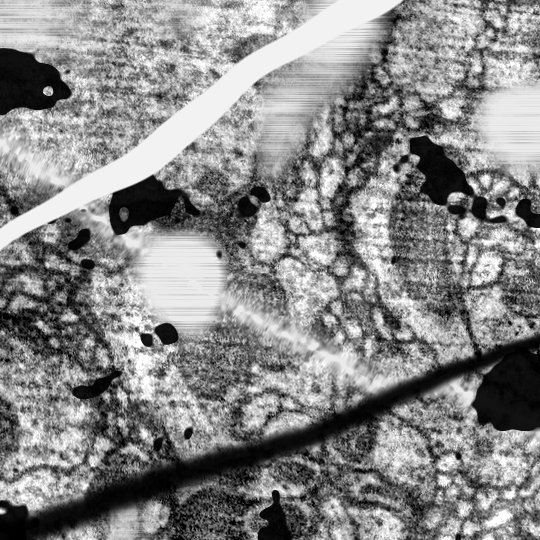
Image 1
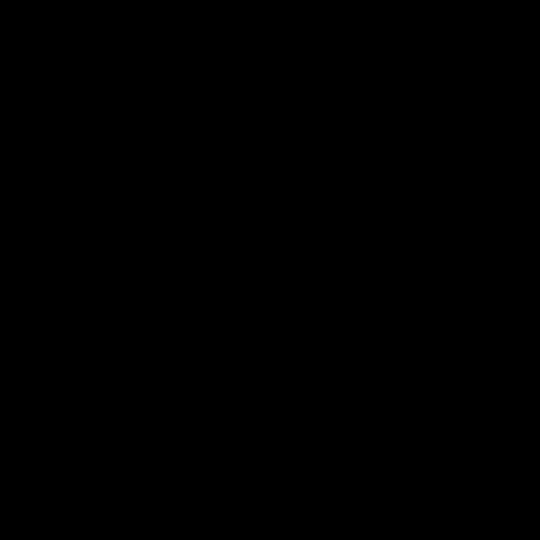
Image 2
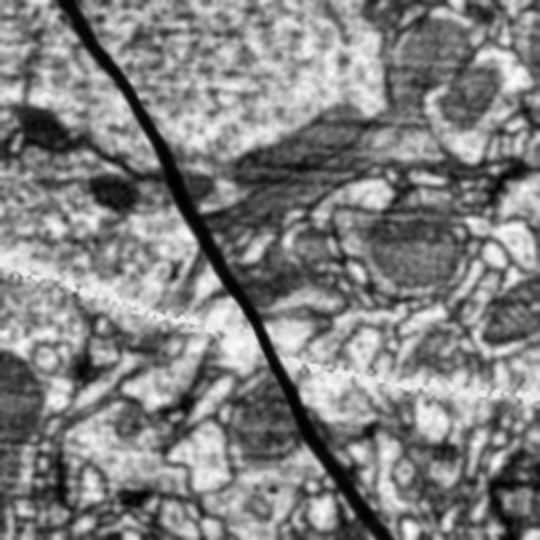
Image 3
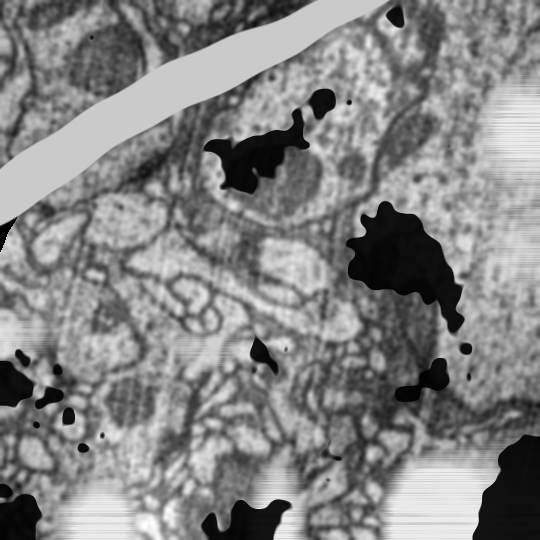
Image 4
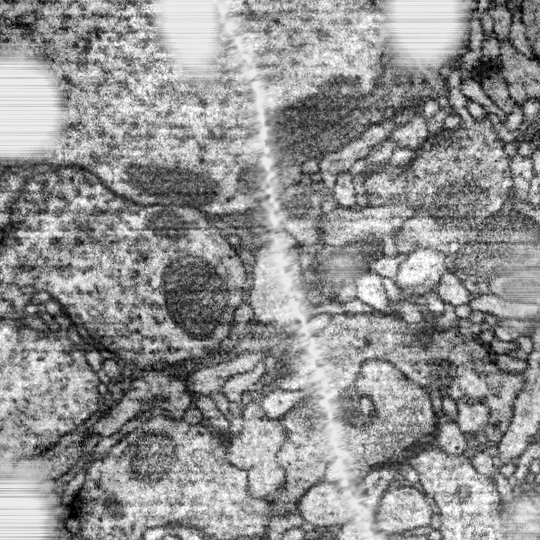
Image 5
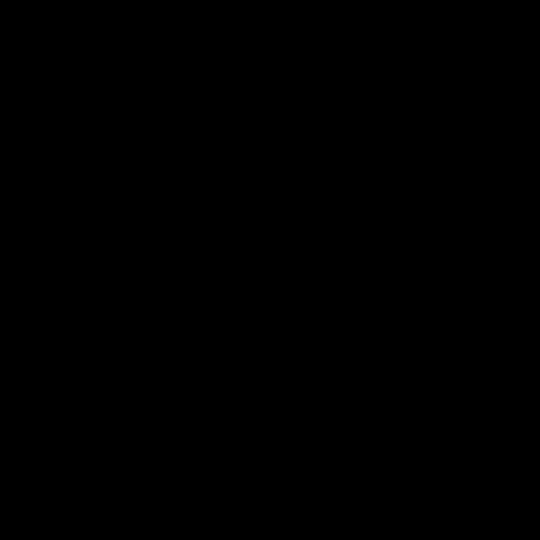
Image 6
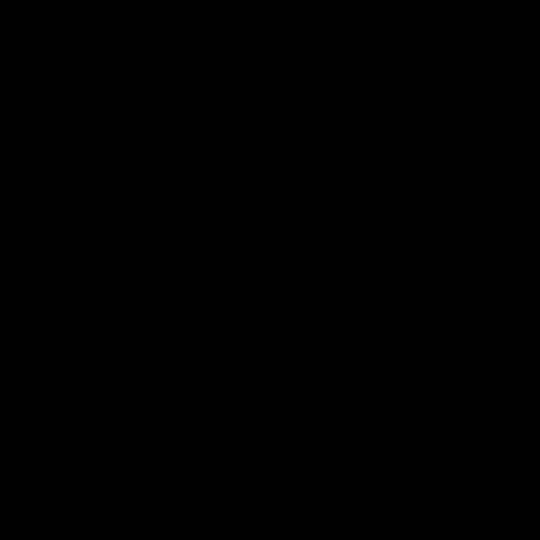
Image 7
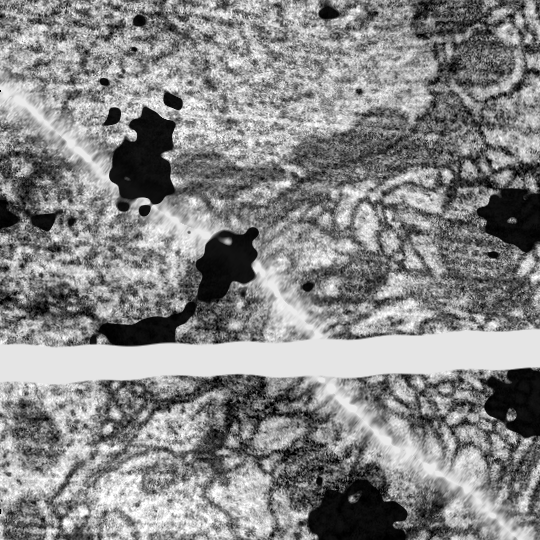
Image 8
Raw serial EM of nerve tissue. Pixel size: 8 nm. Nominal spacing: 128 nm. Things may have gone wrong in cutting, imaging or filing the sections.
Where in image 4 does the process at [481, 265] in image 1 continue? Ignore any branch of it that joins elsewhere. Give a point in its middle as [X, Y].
[250, 442]

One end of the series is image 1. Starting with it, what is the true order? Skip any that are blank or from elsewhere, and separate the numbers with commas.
1, 4, 5, 8, 3

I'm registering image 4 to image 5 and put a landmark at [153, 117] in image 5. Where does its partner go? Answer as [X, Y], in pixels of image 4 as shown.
[463, 174]

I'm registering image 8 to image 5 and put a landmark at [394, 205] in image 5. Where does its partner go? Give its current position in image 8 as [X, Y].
[412, 237]

